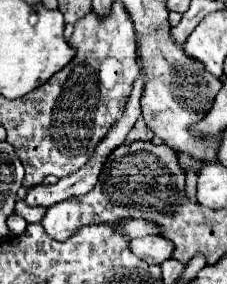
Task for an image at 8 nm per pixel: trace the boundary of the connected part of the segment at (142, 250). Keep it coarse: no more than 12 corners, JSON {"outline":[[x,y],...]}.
{"outline":[[164,236],[134,238],[130,248],[148,264],[172,258],[174,244]]}

